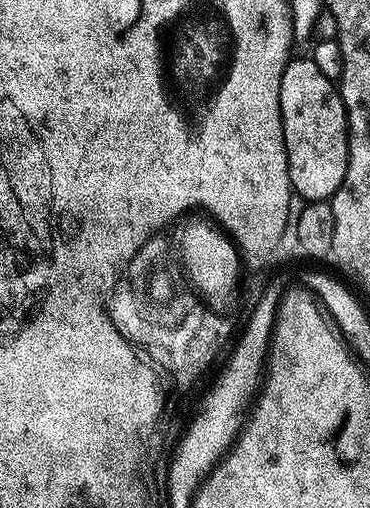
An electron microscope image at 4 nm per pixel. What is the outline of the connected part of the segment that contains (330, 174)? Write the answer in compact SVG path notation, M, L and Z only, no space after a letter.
M308 56L290 60L283 71L283 83L279 83L279 103L281 104L281 122L283 139L287 151L287 171L292 192L302 197L306 203L311 201L329 201L339 191L347 175L349 162L349 116L345 113L345 104L340 88Z

